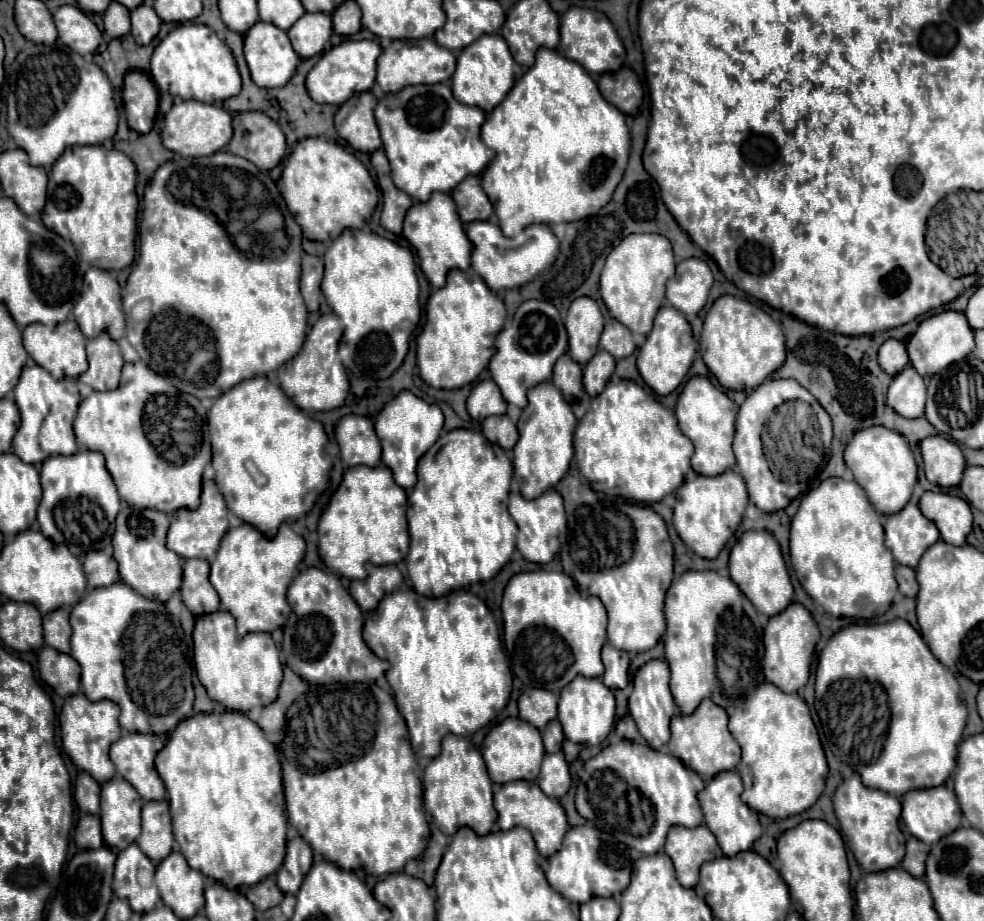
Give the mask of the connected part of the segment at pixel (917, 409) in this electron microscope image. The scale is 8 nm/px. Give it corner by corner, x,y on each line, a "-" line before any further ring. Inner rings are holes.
907,365
899,375
893,377
893,383
889,385
887,403
907,419
921,417
925,411
925,399
927,389
923,383
923,377
917,375
917,371

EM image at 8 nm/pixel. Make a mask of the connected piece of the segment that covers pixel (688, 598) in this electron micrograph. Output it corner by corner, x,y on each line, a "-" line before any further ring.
685,571
673,579
665,597
665,661
671,669
671,693
681,713
691,715
709,697
719,705
719,683
715,675
715,635
719,613
747,599
733,579
717,571

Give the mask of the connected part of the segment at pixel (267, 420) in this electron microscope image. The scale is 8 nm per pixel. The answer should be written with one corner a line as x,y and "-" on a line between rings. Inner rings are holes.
267,377
245,379
215,399
207,415
207,425
213,447
215,483
221,487
229,511
243,523
249,523
263,535
269,535
269,539
277,535
281,523
305,517
313,509
317,497
327,489
333,461
327,457
327,435
323,425
299,407
293,407
281,387

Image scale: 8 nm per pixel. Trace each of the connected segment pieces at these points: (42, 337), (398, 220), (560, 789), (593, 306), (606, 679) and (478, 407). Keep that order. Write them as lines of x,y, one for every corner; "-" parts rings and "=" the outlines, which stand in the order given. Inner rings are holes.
65,321
55,327
47,327
41,323
27,325
23,329
23,345
25,351
31,355
31,359
39,365
45,367
51,375
57,375
57,379
65,377
79,377
83,371
87,371
87,355
85,355
85,335
81,333
79,325
75,321
=
377,149
371,153
371,165
377,173
377,183
383,193
383,209
381,209
381,225
399,235
403,227
403,217
407,209
413,205
413,199
405,195
401,189
397,189
391,181
391,171
389,171
389,161
385,157
383,149
=
561,751
553,755
547,753
543,757
541,775
537,783
545,791
545,795
549,795
551,799
561,799
569,791
571,775
569,775
569,765
565,761
565,755
=
577,297
567,311
565,329
569,333
571,359
585,365
599,349
597,343
603,331
603,315
599,305
591,297
=
611,645
603,647
603,665
605,665
605,673
603,673
603,683
609,689
625,689
629,685
629,665
631,659
625,651
617,651
=
493,379
479,381
473,387
473,391
467,399
467,411
477,421
483,421
489,415
505,415
507,403
505,403
497,383
493,383

